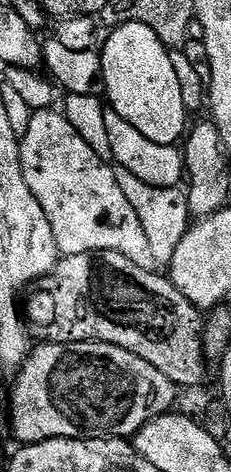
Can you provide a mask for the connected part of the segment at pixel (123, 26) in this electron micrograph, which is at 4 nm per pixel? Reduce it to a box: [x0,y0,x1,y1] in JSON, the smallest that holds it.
[99,23,186,145]

